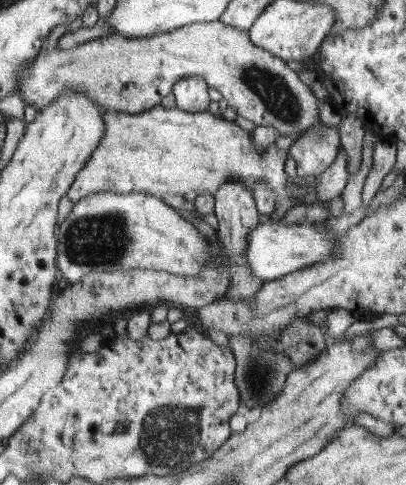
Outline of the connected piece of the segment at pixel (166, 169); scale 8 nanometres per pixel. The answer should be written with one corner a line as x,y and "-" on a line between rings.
161,105
152,108
147,112
139,114
123,114
121,111
105,111
103,113
105,136
101,139
99,147
89,156
85,162
85,167
77,172
77,177
67,197
72,204
77,204
83,197
102,193
103,191
113,191
121,195
129,193
145,193
151,196
162,197
165,194
174,196
186,196
187,193
195,193
199,196
207,192
214,195
221,185
224,185
229,178
239,178
248,185
248,190
252,191
252,185
257,180
265,180
269,183
277,196
284,196
286,187
290,187
290,199
300,200
307,194
313,195
316,187
307,187
301,177
291,177
285,172
285,161
289,157
289,151
279,149
275,142
269,145
263,153
257,151
255,143
251,141
252,131
239,128
234,121
227,121
214,117
207,110
198,113
188,113
178,108
165,109

